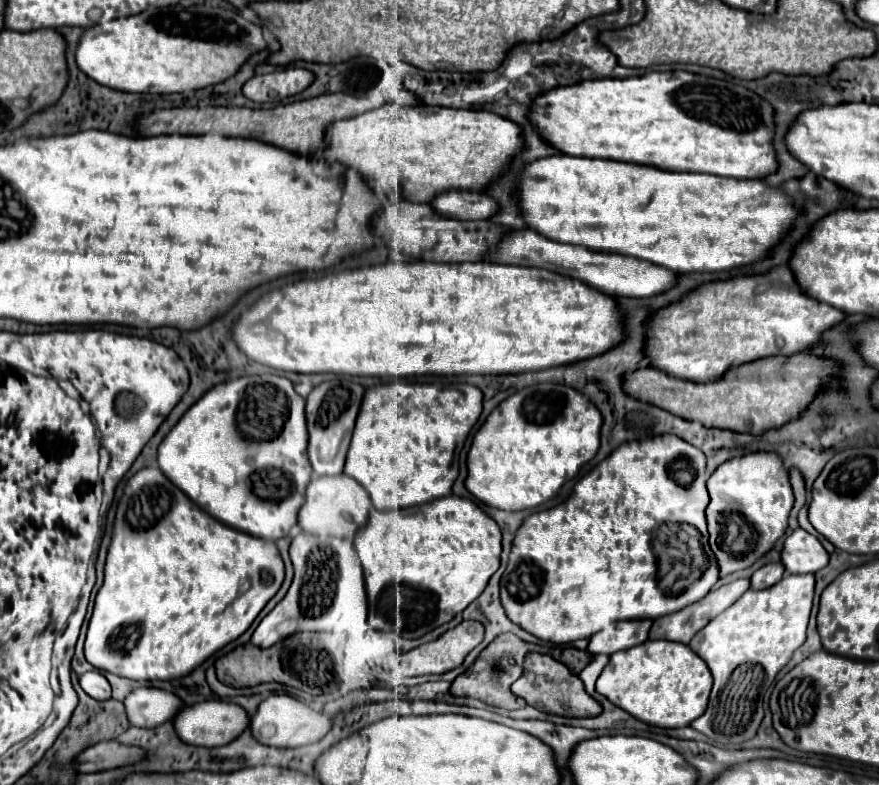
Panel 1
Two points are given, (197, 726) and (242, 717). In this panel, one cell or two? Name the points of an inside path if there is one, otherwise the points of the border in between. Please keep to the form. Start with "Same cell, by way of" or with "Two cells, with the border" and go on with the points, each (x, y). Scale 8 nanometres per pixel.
Same cell, by way of (221, 725)

